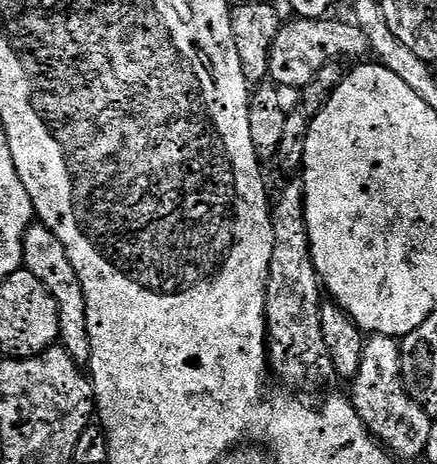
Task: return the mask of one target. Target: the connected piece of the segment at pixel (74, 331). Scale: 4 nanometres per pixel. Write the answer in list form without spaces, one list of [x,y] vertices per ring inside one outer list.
[[[32,224],[23,233],[23,266],[40,281],[50,294],[56,309],[59,310],[59,342],[72,363],[83,364],[91,361],[91,341],[87,331],[87,301],[83,295],[83,283],[79,281],[77,272],[57,236],[48,226]]]

